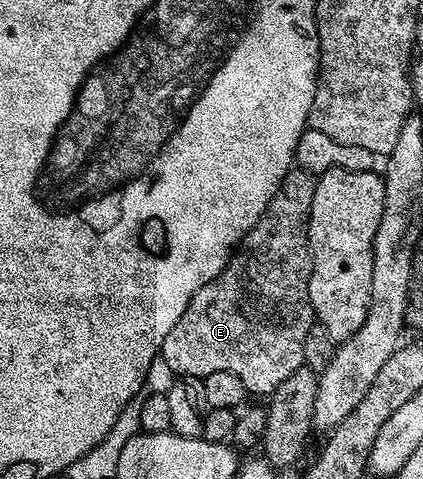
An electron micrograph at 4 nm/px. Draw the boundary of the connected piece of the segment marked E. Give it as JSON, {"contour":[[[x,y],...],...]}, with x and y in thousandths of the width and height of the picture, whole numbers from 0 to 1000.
{"contour":[[[690,349],[662,382],[643,424],[615,449],[605,474],[586,482],[572,509],[553,522],[544,545],[444,633],[426,674],[397,691],[378,743],[416,783],[442,787],[489,787],[501,775],[548,775],[548,783],[577,800],[584,823],[636,825],[690,783],[690,775],[716,768],[719,708],[733,687],[745,685],[742,645],[733,639],[728,591],[738,574],[738,532],[733,530],[733,443],[747,370],[740,361]]]}

